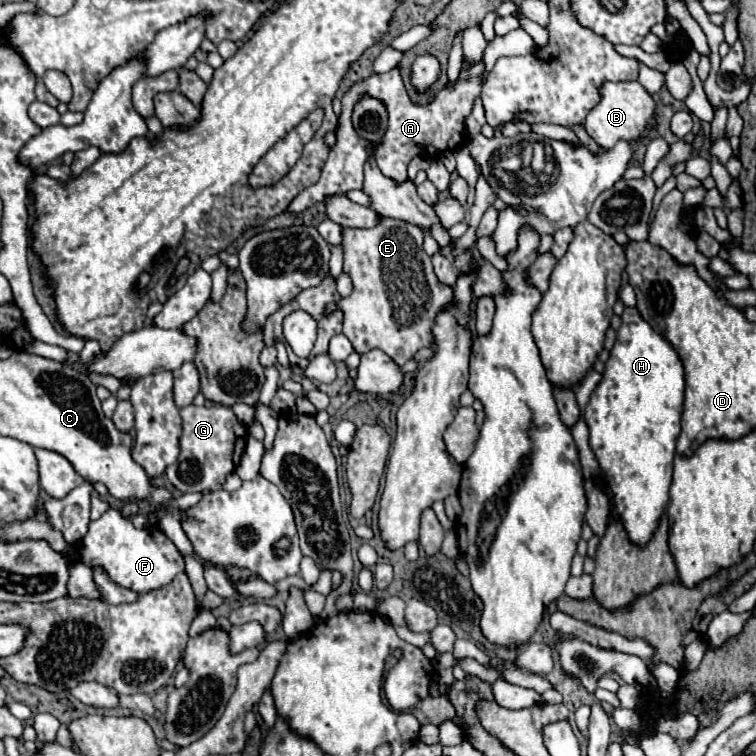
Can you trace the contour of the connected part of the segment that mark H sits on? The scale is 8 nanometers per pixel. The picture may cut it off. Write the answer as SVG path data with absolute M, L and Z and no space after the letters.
M625 308L621 320L623 322L617 330L617 342L605 364L603 380L593 390L583 418L589 428L589 446L599 462L601 478L613 494L609 522L621 522L631 542L635 546L645 546L651 540L651 534L657 530L669 502L675 442L681 432L685 375L683 364L673 346L661 334L651 330L637 308Z

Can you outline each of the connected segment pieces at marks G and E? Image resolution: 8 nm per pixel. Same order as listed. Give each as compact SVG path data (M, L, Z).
M221 404L213 406L185 406L181 408L183 418L183 438L181 454L175 464L167 468L167 480L179 492L211 492L219 488L225 478L237 468L241 454L245 450L245 426L235 418L233 410Z
M385 218L371 230L347 228L343 234L343 250L343 272L351 276L353 292L351 296L339 300L339 308L343 310L343 334L351 340L355 352L363 356L369 350L379 348L403 366L419 348L433 346L435 316L453 304L453 288L441 284L433 274L431 256L427 256L423 250L423 230L407 222Z

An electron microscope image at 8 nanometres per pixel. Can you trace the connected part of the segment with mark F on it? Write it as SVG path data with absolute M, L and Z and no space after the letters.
M109 510L99 520L93 522L93 528L91 528L91 556L85 556L85 558L87 558L87 566L91 566L91 568L103 568L111 582L115 582L115 584L119 584L123 588L135 590L139 594L145 594L145 592L163 588L179 572L185 572L185 562L183 562L181 552L175 548L175 544L157 526L147 526L143 530L137 530L131 524L129 518L123 518L121 516L119 510Z

